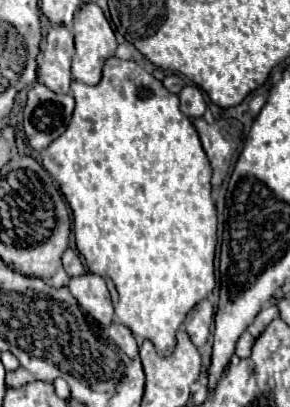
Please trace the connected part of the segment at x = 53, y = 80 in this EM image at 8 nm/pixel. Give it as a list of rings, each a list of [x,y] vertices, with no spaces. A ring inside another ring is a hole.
[[[63,26],[51,28],[41,42],[37,80],[57,94],[69,92],[73,50],[73,34]]]

